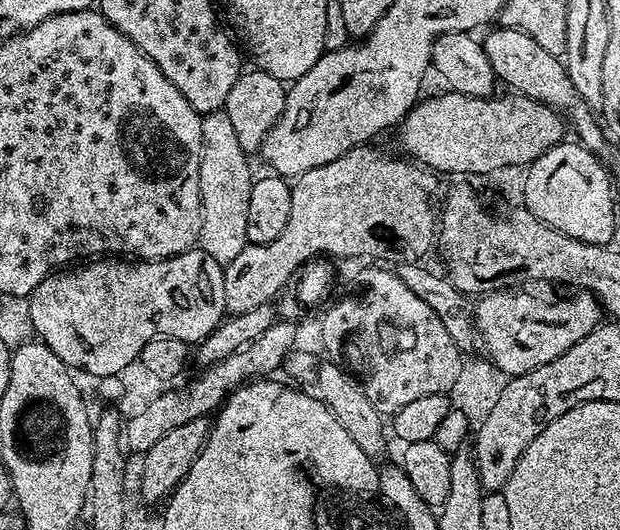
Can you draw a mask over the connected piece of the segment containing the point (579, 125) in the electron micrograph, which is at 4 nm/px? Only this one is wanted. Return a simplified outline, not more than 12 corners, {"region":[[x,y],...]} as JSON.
{"region":[[496,26],[481,42],[504,88],[569,120],[602,152],[599,119],[560,56],[529,33]]}

